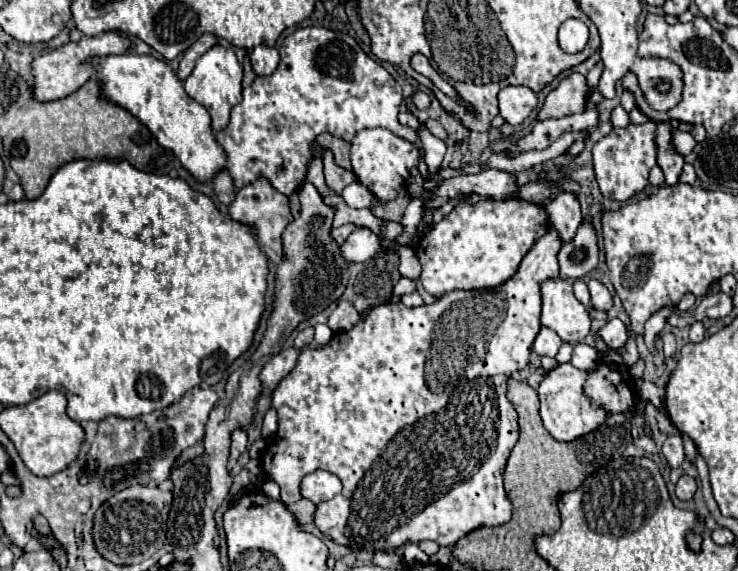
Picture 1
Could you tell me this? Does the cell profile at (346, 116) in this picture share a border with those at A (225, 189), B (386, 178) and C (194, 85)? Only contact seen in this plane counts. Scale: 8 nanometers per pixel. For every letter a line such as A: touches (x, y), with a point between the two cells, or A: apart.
A: touches (231, 178)
B: touches (395, 135)
C: touches (230, 111)

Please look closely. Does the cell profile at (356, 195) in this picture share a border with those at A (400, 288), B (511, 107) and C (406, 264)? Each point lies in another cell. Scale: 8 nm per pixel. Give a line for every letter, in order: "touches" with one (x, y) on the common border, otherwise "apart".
A: apart
B: apart
C: apart

